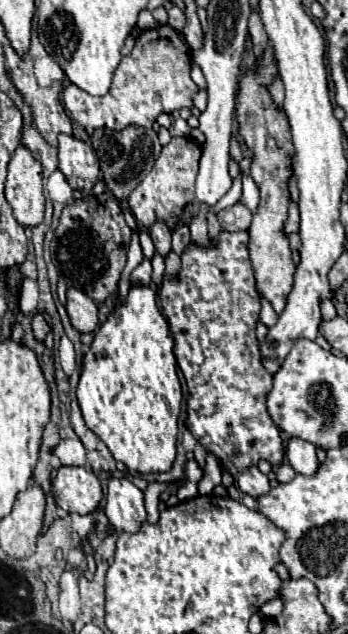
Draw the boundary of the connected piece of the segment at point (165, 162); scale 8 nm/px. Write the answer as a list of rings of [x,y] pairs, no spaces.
[[[172,138],[156,158],[150,174],[130,192],[128,204],[134,218],[142,226],[150,226],[154,220],[162,218],[168,228],[172,228],[172,216],[182,214],[182,208],[194,200],[194,180],[198,174],[198,160],[202,148],[192,138]]]

